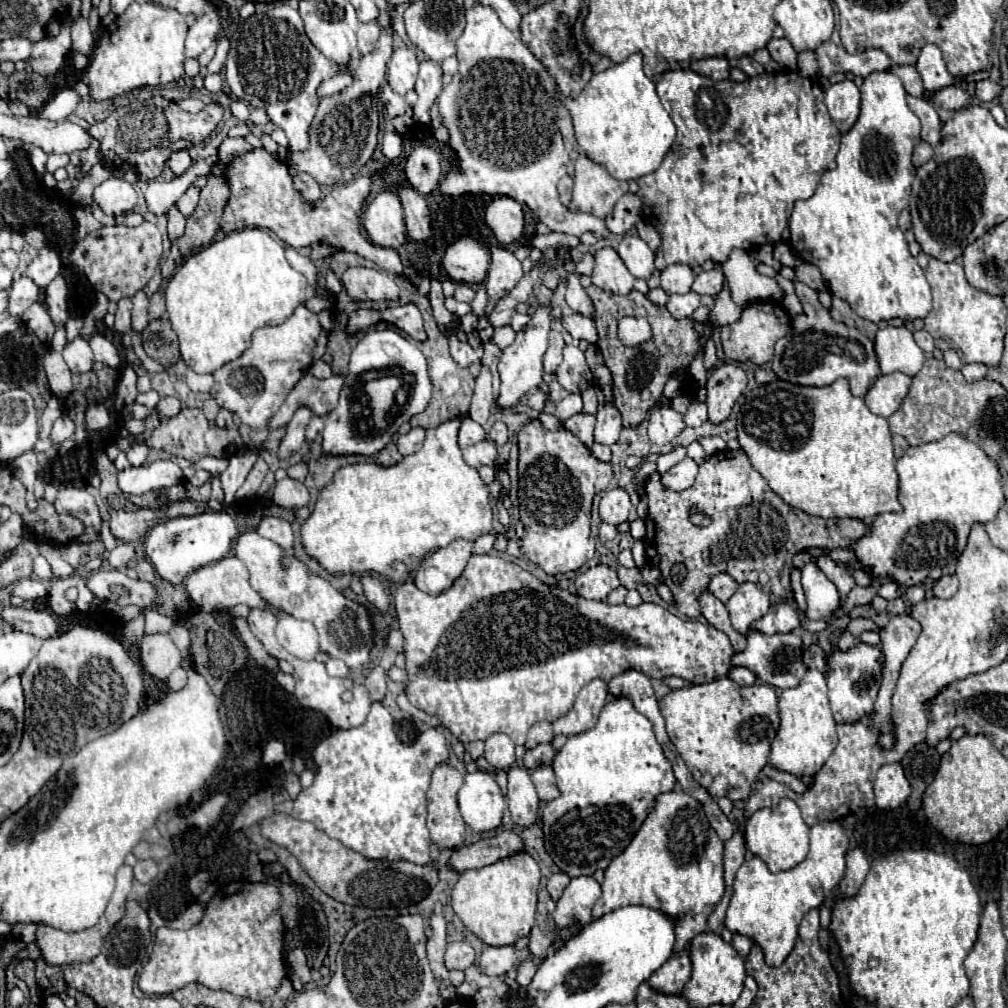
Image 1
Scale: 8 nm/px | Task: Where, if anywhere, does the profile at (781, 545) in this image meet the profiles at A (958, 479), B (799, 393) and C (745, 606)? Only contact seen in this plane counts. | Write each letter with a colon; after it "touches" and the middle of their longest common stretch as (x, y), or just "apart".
A: touches (858, 538)
B: touches (788, 503)
C: touches (749, 582)

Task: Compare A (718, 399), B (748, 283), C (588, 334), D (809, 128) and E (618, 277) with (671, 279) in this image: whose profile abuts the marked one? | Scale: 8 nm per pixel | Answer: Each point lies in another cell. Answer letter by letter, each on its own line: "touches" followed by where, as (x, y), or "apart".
A: apart
B: apart
C: apart
D: touches (678, 263)
E: apart

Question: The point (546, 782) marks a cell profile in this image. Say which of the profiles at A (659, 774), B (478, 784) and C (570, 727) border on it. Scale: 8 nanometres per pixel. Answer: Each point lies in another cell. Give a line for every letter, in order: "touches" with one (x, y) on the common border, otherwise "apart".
A: touches (556, 785)
B: apart
C: apart

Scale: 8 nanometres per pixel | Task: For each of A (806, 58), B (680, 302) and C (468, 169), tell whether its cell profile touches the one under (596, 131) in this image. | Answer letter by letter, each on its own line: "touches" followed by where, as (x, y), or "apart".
A: apart
B: apart
C: touches (566, 107)

